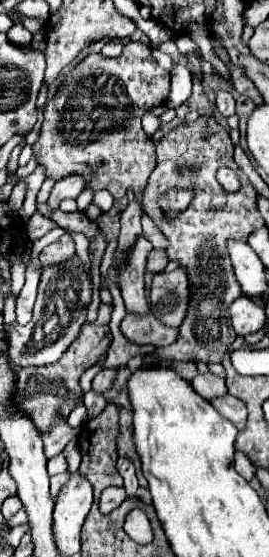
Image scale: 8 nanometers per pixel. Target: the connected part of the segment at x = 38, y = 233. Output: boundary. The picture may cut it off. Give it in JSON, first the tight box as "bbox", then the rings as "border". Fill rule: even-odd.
{"bbox":[25,210,57,241],"border":[[[38,210],[29,218],[29,221],[25,225],[30,241],[42,238],[55,227],[57,227],[57,224],[43,216]]]}

